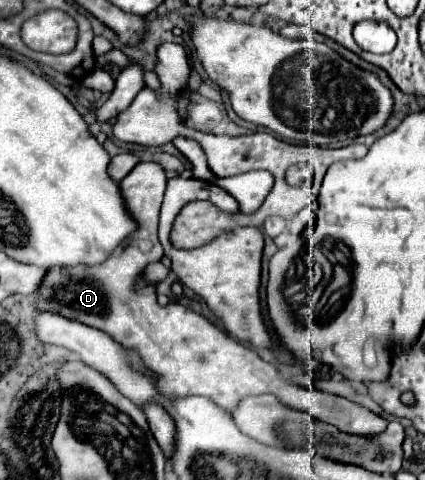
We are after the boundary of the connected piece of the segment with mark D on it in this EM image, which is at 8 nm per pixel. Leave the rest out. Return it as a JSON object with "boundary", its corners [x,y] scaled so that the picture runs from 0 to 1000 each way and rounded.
{"boundary":[[[334,335],[282,377],[282,394],[301,440],[325,460],[325,481],[315,485],[315,506],[292,502],[240,552],[207,556],[151,556],[108,569],[85,623],[94,648],[122,648],[160,665],[216,677],[254,694],[268,710],[292,719],[292,727],[315,727],[339,752],[344,769],[362,781],[362,802],[376,810],[381,827],[447,827],[475,823],[518,844],[536,865],[555,844],[588,823],[645,819],[659,840],[696,856],[720,856],[739,873],[776,881],[809,902],[828,906],[885,906],[908,894],[908,873],[875,860],[871,852],[828,840],[809,827],[762,819],[748,810],[725,810],[687,802],[654,785],[640,756],[621,752],[602,731],[551,710],[536,694],[499,677],[475,656],[452,644],[395,631],[376,640],[367,627],[367,598],[344,594],[339,602],[320,594],[348,548],[372,544],[381,510],[372,502],[372,452],[391,398],[391,360],[362,335]]]}

